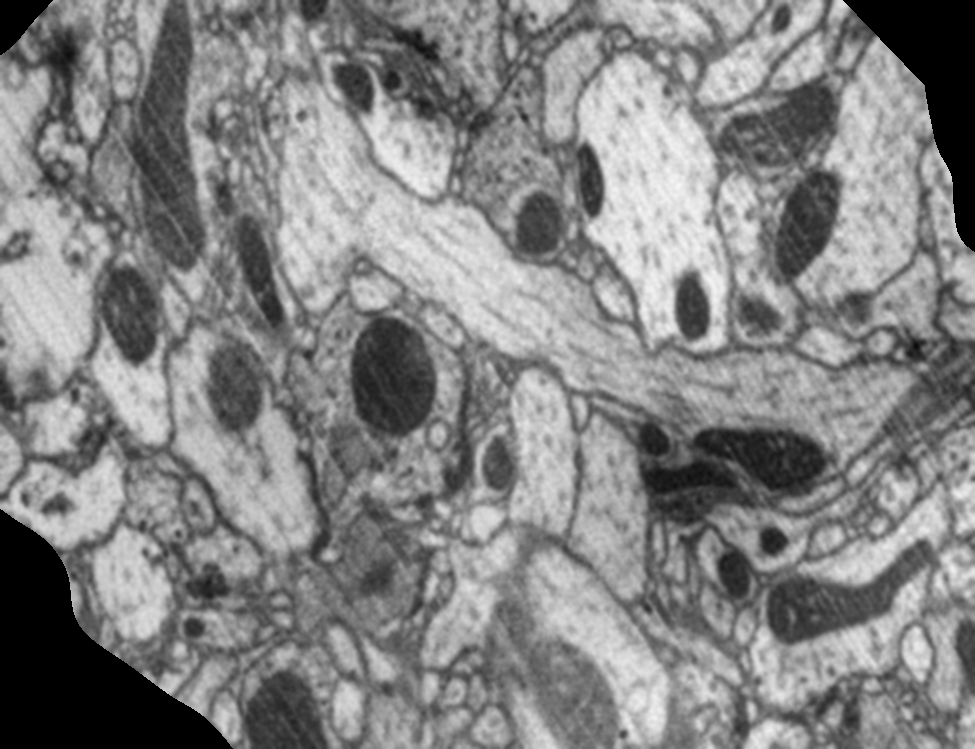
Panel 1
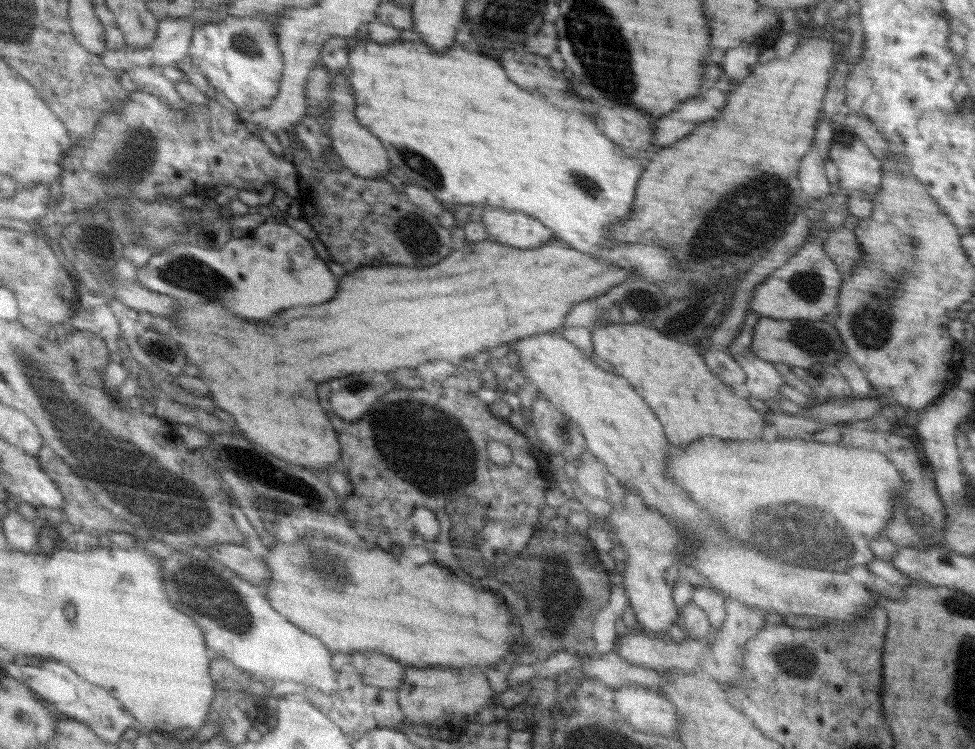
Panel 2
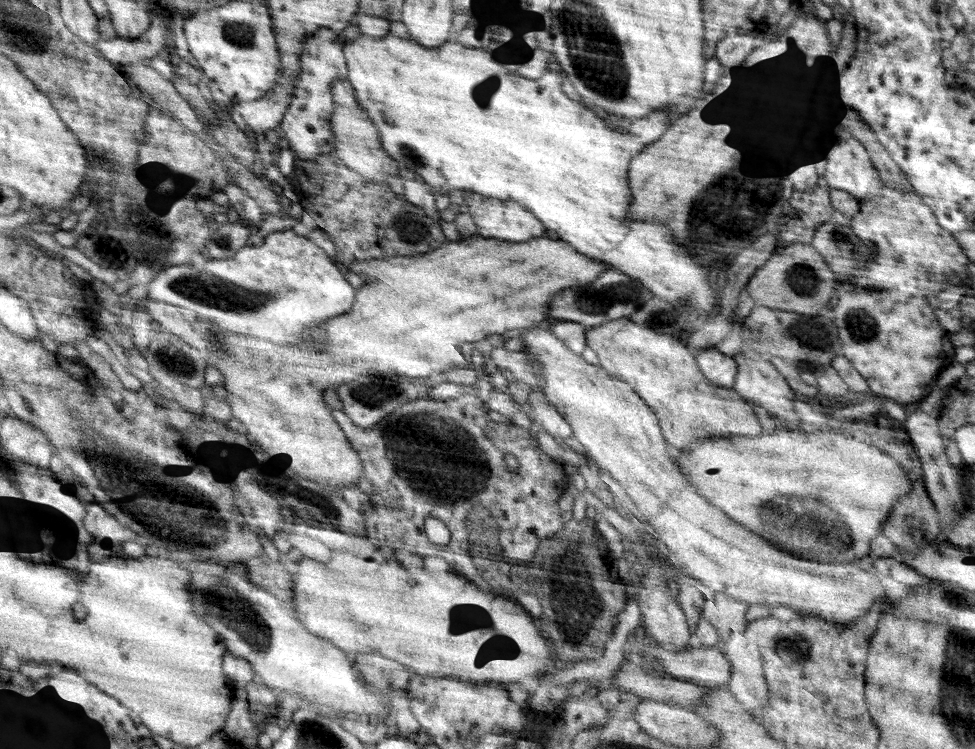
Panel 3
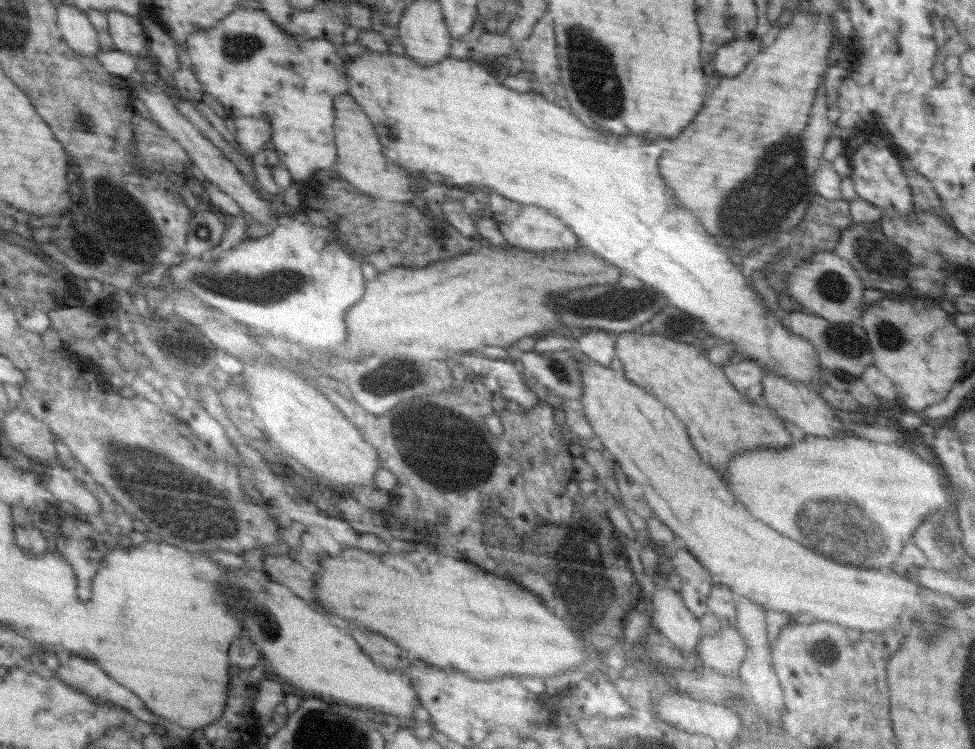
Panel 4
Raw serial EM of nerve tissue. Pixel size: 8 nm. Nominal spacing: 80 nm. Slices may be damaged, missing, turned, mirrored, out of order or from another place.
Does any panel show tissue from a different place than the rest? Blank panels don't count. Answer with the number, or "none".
none

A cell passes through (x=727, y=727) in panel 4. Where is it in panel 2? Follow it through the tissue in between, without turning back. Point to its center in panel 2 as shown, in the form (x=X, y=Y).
(x=650, y=713)

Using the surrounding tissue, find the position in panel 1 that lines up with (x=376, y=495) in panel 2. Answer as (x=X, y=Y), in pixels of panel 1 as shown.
(x=323, y=377)

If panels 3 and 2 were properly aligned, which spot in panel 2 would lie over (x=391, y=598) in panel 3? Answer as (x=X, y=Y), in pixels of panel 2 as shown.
(x=381, y=589)

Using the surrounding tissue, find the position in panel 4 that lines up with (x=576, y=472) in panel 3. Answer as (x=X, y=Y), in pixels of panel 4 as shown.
(x=581, y=459)

